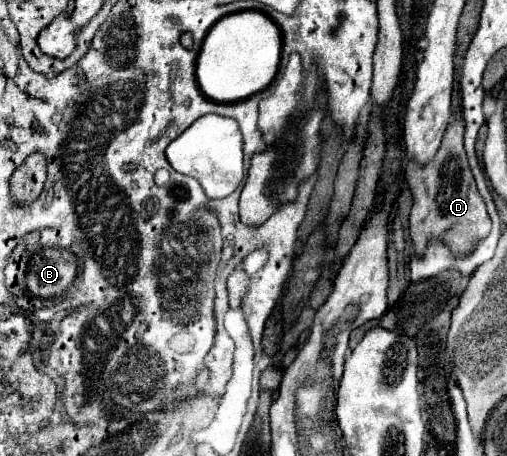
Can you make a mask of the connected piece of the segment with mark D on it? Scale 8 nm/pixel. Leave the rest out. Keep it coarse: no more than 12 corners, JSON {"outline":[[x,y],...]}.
{"outline":[[449,124],[433,162],[413,166],[409,234],[417,256],[439,238],[455,258],[491,222]]}

